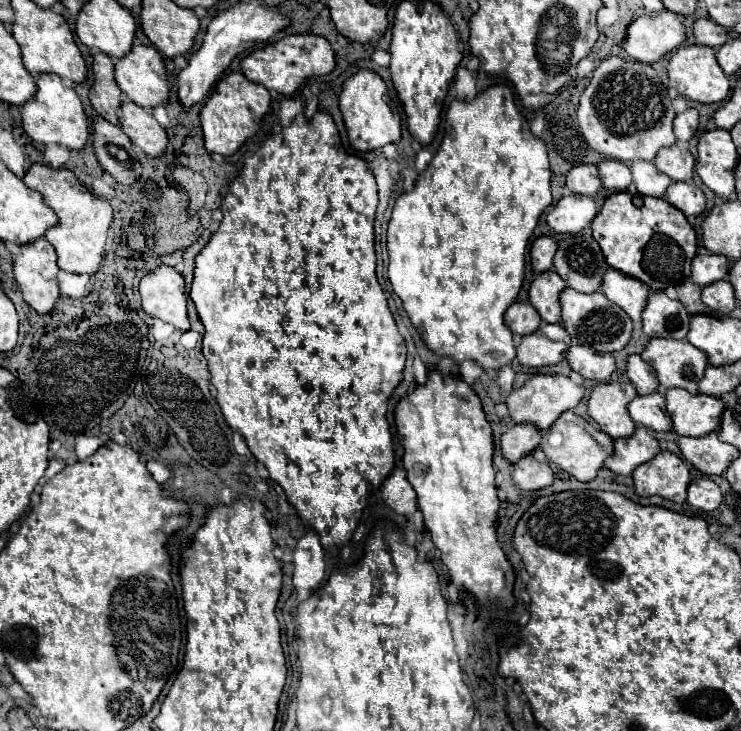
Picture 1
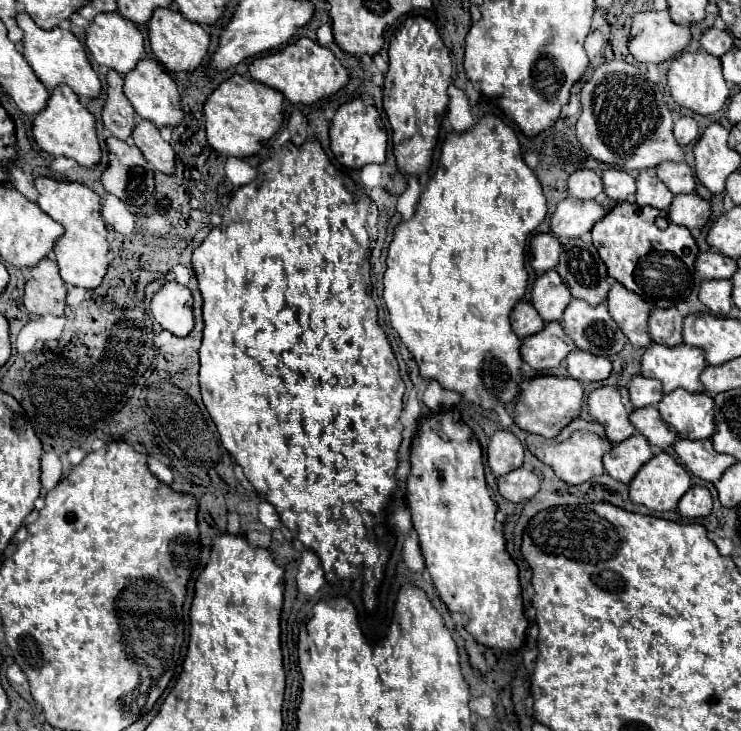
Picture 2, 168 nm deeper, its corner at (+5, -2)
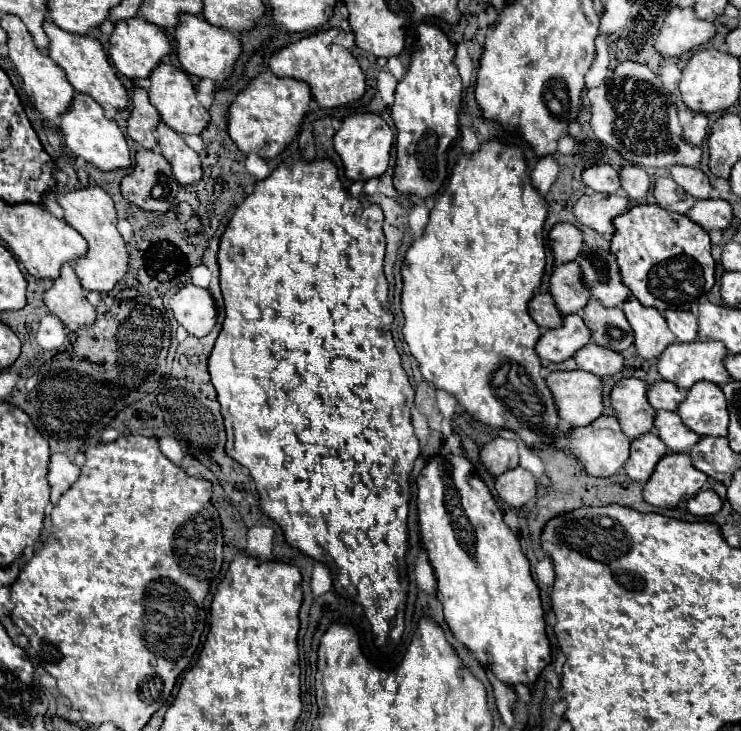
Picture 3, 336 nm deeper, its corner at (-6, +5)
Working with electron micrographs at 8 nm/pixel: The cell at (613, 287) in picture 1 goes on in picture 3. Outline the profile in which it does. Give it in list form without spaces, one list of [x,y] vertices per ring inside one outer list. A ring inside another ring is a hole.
[[[629,298],[627,302],[623,302],[621,310],[625,312],[635,332],[635,350],[641,358],[645,360],[659,358],[663,350],[675,342],[675,336],[671,334],[659,310],[645,308],[641,302],[635,302],[635,298]]]

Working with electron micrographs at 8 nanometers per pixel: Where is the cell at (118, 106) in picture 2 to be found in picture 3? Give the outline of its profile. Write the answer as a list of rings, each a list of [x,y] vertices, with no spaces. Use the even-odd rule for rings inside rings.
[[[135,86],[133,90],[133,112],[131,118],[127,122],[127,132],[129,136],[139,142],[143,148],[153,150],[157,146],[157,138],[155,138],[155,128],[159,126],[161,116],[155,110],[155,106],[149,102],[149,94]]]

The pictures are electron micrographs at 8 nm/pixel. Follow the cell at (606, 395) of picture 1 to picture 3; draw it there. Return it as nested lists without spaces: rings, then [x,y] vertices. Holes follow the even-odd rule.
[[[623,378],[611,392],[611,404],[625,436],[639,438],[653,428],[655,410],[647,402],[647,384],[639,378]]]

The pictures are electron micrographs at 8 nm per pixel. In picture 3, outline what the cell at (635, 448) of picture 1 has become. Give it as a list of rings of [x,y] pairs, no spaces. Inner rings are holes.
[[[647,432],[631,442],[631,456],[623,466],[627,476],[635,482],[645,484],[653,474],[655,464],[667,454],[667,446],[655,432]]]

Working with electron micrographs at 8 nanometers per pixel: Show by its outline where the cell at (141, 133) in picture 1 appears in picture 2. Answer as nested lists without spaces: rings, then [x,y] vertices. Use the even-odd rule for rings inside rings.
[[[138,119],[136,127],[132,131],[132,141],[140,149],[144,159],[150,161],[156,171],[166,173],[166,175],[170,175],[174,171],[174,161],[176,161],[174,149],[170,147],[170,143],[166,143],[160,137],[160,131],[152,121]]]

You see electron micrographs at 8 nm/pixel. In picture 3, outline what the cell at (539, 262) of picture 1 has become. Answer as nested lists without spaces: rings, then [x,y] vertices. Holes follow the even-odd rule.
[[[569,222],[555,224],[553,230],[549,232],[549,246],[559,264],[571,262],[579,256],[583,248],[583,232]]]

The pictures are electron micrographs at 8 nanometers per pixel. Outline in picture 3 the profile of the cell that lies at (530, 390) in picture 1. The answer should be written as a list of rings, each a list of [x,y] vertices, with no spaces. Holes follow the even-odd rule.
[[[583,370],[553,372],[547,376],[559,416],[571,426],[589,426],[603,414],[603,382]]]

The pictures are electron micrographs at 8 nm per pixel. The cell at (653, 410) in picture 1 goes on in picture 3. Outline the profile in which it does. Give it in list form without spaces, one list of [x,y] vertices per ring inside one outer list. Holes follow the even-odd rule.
[[[657,412],[655,416],[655,430],[659,438],[667,444],[673,452],[691,452],[691,448],[699,442],[699,434],[689,430],[677,412]]]

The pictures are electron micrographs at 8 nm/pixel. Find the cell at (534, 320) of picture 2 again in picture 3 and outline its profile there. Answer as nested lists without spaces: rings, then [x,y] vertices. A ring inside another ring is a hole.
[[[539,292],[529,302],[529,314],[541,328],[557,328],[563,322],[563,314],[557,310],[555,300],[549,292]]]

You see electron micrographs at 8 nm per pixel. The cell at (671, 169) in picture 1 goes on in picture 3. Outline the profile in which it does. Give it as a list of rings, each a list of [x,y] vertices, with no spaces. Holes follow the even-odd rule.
[[[673,166],[671,178],[693,198],[707,200],[711,198],[711,184],[709,178],[699,168],[687,168],[687,166]]]

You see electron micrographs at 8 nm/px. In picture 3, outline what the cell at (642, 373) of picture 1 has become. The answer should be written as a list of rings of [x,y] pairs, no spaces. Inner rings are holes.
[[[661,380],[661,382],[649,386],[647,398],[655,410],[675,412],[679,408],[679,404],[685,400],[685,392],[681,388],[677,388],[673,382]]]

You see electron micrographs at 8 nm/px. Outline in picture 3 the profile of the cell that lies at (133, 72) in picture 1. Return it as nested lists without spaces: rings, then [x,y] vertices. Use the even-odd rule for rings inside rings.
[[[161,64],[161,66],[157,66],[157,70],[151,72],[149,80],[151,80],[151,90],[149,90],[151,104],[159,110],[161,120],[169,128],[173,128],[179,134],[201,134],[207,128],[207,124],[211,120],[209,112],[197,100],[195,86],[183,70],[175,68],[175,66],[169,66],[169,64]]]

